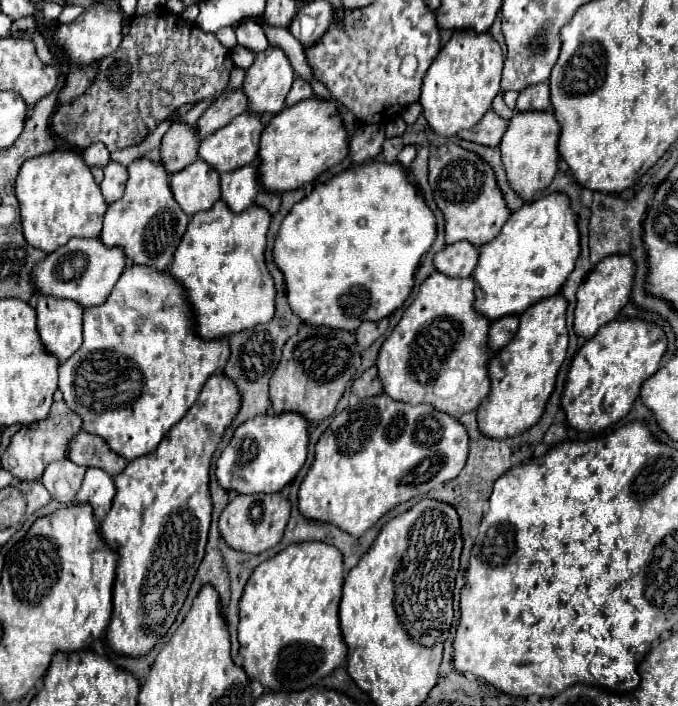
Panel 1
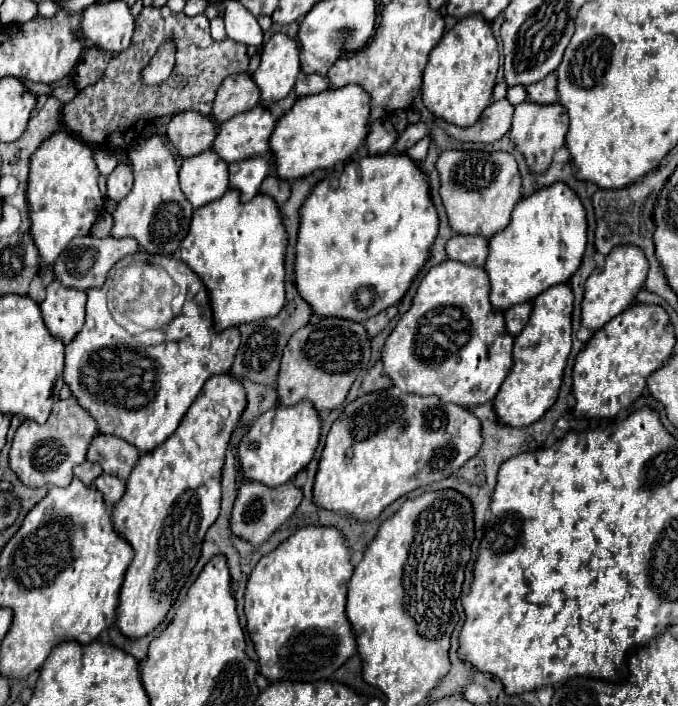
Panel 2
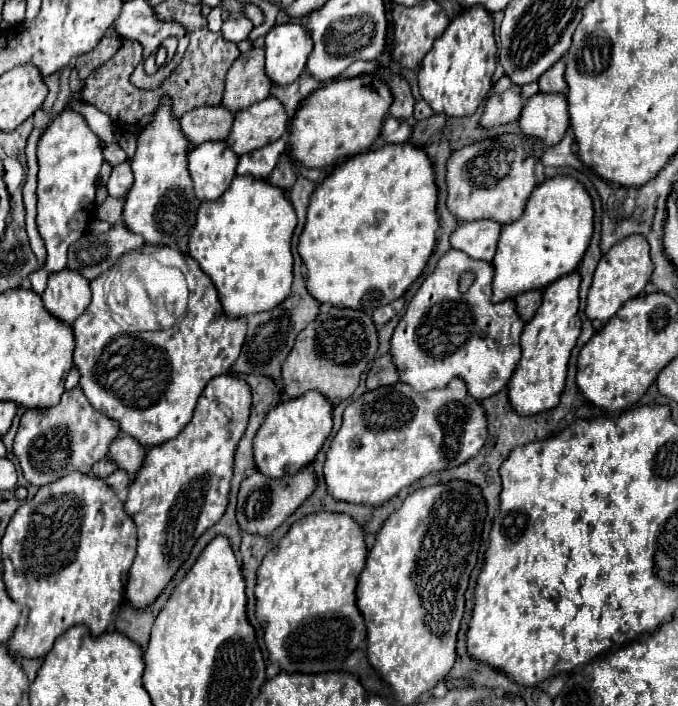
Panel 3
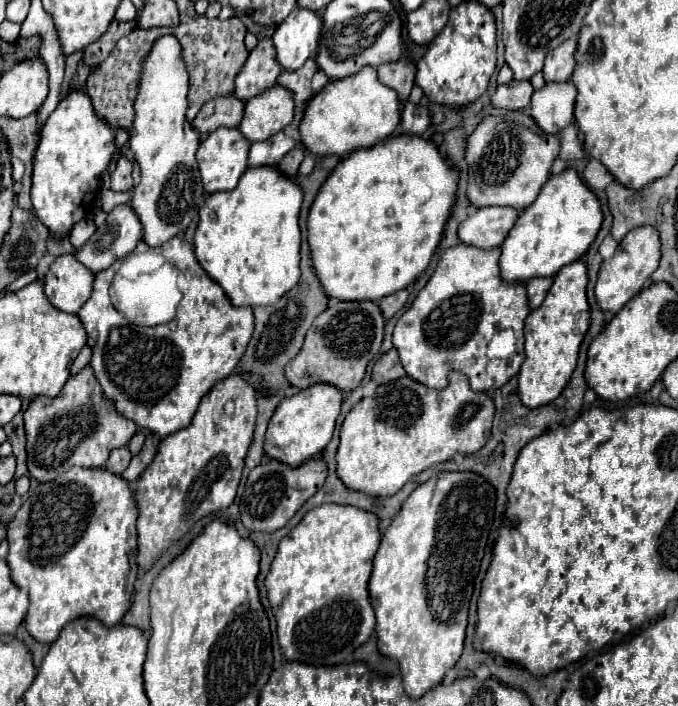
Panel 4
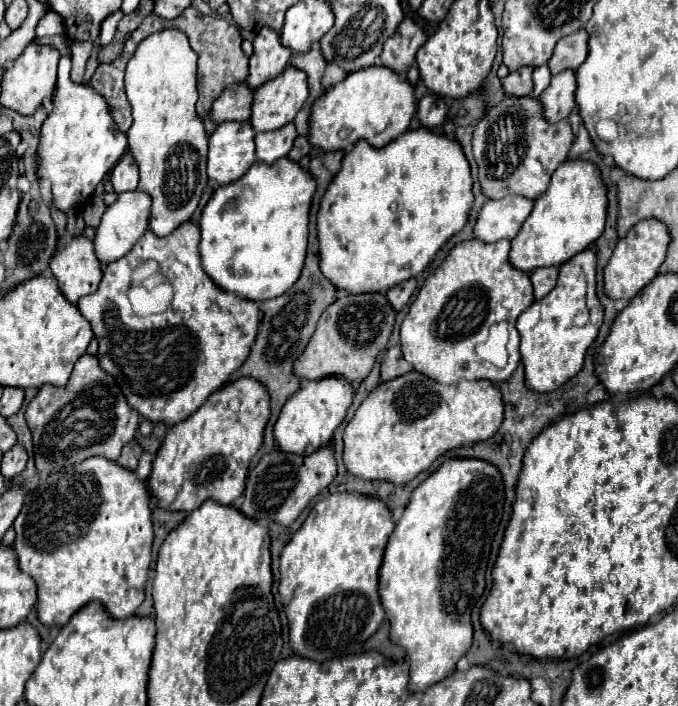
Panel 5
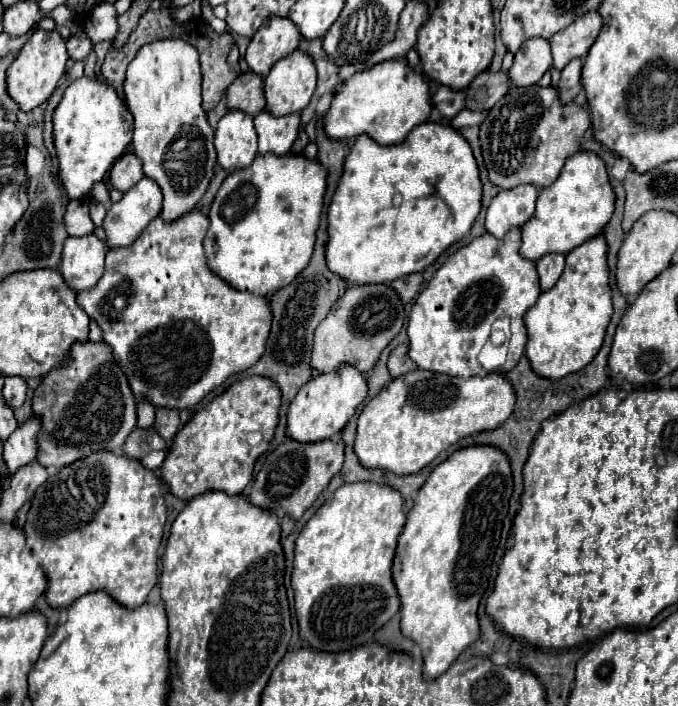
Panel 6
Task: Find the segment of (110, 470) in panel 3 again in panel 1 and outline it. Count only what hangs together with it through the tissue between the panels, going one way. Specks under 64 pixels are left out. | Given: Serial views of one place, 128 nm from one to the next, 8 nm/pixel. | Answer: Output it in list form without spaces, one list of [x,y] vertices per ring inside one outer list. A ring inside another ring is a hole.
[[[70,460],[52,462],[42,476],[42,484],[52,494],[52,498],[66,504],[66,502],[76,500],[76,492],[80,490],[84,472],[86,472],[84,466],[78,466]]]

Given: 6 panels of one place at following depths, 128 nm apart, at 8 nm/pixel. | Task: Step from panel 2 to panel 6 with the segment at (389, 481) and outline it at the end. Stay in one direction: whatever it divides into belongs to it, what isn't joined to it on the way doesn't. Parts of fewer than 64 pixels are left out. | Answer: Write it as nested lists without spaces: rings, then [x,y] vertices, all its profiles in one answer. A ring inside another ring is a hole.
[[[414,370],[394,378],[372,398],[360,418],[356,432],[356,454],[366,468],[384,468],[394,474],[416,474],[442,450],[474,432],[498,428],[512,414],[516,392],[504,374],[490,372],[484,378],[444,376],[428,370]]]

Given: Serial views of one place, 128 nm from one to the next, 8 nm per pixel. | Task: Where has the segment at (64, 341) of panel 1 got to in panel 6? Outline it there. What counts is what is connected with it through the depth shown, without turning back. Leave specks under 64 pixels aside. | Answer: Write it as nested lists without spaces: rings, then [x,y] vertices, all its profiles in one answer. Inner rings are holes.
[[[96,234],[68,238],[60,260],[60,272],[76,292],[92,288],[104,272],[106,242]]]

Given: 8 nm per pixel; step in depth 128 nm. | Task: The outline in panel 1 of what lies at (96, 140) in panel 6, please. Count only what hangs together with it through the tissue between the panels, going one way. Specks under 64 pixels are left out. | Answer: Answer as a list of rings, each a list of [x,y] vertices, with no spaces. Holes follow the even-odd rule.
[[[68,148],[26,160],[16,178],[16,198],[20,202],[26,242],[48,254],[64,246],[74,236],[100,236],[104,212],[108,208],[100,186],[94,182],[90,166],[82,160],[80,152]]]

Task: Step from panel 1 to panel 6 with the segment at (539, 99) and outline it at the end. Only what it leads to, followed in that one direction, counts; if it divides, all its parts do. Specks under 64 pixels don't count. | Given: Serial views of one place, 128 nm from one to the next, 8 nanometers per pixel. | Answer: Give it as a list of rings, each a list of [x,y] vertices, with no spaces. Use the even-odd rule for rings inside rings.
[[[592,10],[580,16],[576,24],[564,28],[564,32],[556,32],[556,36],[548,40],[552,48],[554,68],[562,70],[572,58],[584,58],[590,46],[594,44],[596,36],[600,34],[600,28],[602,28],[602,16],[598,10]]]

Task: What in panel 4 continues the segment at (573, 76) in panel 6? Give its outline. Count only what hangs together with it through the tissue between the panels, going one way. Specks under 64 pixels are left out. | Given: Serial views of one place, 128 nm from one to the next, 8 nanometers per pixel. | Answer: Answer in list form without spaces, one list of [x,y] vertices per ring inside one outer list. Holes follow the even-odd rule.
[[[546,82],[532,94],[530,116],[546,134],[558,134],[574,120],[576,86],[568,82]]]

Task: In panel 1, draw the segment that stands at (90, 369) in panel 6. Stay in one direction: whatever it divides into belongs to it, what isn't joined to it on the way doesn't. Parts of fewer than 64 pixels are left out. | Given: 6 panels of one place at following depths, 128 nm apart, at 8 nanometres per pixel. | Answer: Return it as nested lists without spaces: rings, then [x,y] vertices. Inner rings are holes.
[[[54,402],[52,410],[48,414],[48,420],[40,420],[36,424],[24,424],[10,440],[8,450],[2,456],[2,468],[8,470],[12,476],[16,476],[22,482],[38,482],[44,474],[44,468],[50,462],[66,460],[68,458],[68,440],[76,436],[76,432],[82,432],[82,420],[80,414],[72,412],[68,404]]]

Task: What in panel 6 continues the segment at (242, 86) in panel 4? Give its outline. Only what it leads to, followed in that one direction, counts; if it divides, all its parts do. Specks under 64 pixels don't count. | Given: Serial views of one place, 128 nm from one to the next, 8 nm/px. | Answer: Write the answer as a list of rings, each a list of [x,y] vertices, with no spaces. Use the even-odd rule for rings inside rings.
[[[272,16],[272,20],[264,20],[264,24],[252,36],[244,58],[250,70],[266,76],[276,60],[296,50],[298,44],[300,32],[296,32],[296,24],[292,24],[288,16]]]

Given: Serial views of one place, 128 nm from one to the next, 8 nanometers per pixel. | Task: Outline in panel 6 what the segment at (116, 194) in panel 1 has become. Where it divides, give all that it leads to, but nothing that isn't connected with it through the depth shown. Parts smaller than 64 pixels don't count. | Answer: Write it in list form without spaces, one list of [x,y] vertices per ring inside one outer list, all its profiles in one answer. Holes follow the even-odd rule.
[[[126,152],[122,154],[112,170],[110,170],[110,184],[112,188],[120,190],[120,192],[126,192],[130,190],[136,182],[140,182],[144,178],[144,172],[142,172],[142,160],[134,154],[134,152]]]

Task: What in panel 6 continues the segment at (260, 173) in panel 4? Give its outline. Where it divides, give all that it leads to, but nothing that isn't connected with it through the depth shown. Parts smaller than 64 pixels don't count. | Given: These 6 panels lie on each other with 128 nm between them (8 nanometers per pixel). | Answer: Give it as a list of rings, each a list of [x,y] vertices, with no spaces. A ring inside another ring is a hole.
[[[302,154],[256,156],[248,168],[232,172],[218,190],[208,218],[210,234],[204,242],[208,266],[236,290],[270,296],[288,286],[308,266],[316,230],[324,208],[328,172]]]

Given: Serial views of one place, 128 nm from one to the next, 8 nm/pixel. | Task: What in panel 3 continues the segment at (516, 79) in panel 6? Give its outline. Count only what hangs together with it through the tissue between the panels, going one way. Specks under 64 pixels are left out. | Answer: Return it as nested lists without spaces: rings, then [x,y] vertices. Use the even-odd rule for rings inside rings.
[[[514,84],[504,94],[492,94],[486,100],[480,124],[482,126],[498,126],[498,124],[506,124],[506,122],[518,120],[522,108],[524,108],[522,86]]]

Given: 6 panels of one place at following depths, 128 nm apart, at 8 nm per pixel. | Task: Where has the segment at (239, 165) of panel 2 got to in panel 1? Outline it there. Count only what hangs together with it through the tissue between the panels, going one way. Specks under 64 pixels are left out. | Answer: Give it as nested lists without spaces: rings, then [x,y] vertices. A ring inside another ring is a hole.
[[[248,164],[236,172],[226,172],[220,176],[220,184],[222,200],[230,206],[232,212],[242,212],[254,202],[254,196],[260,190],[258,166]]]

